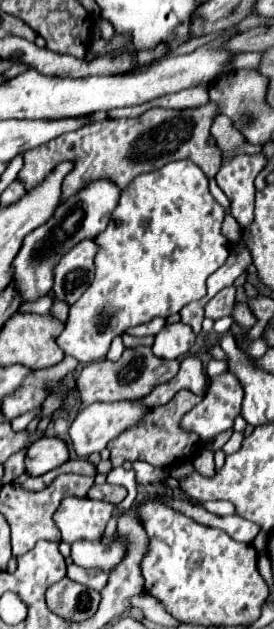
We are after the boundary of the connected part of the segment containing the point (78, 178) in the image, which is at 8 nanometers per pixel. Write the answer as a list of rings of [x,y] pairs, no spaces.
[[[208,102],[206,106],[194,110],[166,110],[166,108],[152,108],[138,118],[106,118],[100,122],[90,122],[78,130],[66,132],[48,144],[36,146],[24,154],[24,168],[18,174],[18,180],[24,184],[26,190],[36,188],[44,182],[44,178],[60,164],[60,162],[74,162],[72,172],[62,182],[62,198],[60,204],[66,202],[70,196],[78,194],[84,186],[94,180],[110,180],[120,190],[128,188],[128,184],[144,172],[152,172],[162,168],[170,160],[188,158],[198,164],[208,178],[212,178],[220,164],[222,154],[218,148],[210,148],[206,144],[210,136],[210,126],[214,116],[218,114],[218,106]]]

